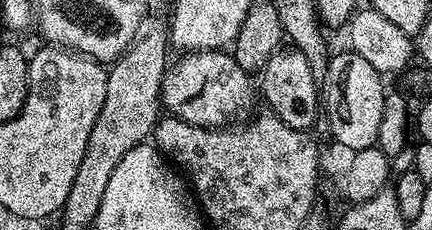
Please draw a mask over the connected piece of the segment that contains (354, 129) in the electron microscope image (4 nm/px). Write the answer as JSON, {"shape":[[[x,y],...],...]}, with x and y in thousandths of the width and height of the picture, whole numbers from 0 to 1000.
{"shape":[[[813,213],[766,243],[745,348],[745,500],[759,513],[759,570],[806,665],[870,635],[894,409],[891,348],[840,248]]]}

